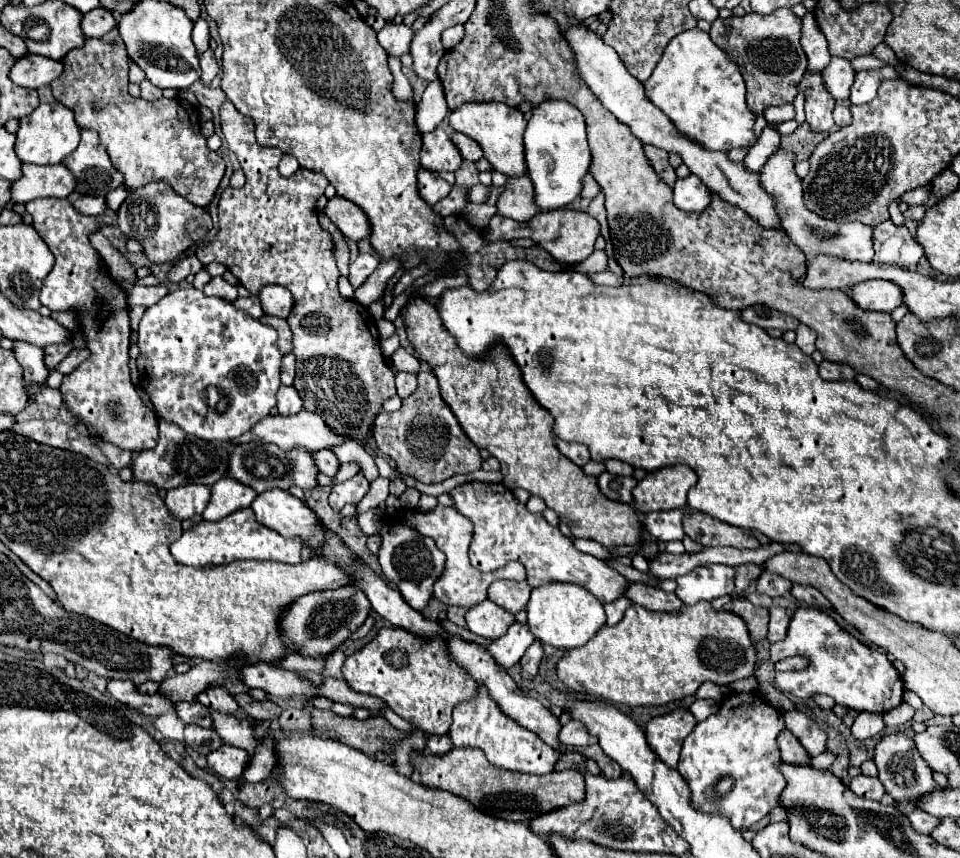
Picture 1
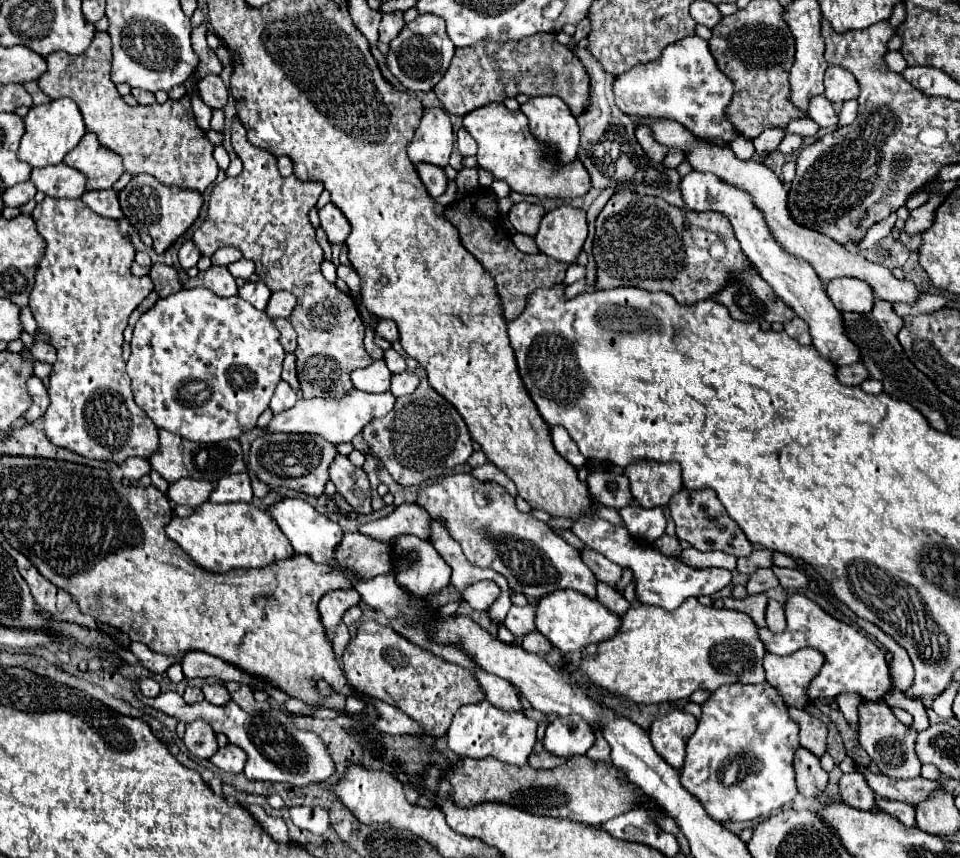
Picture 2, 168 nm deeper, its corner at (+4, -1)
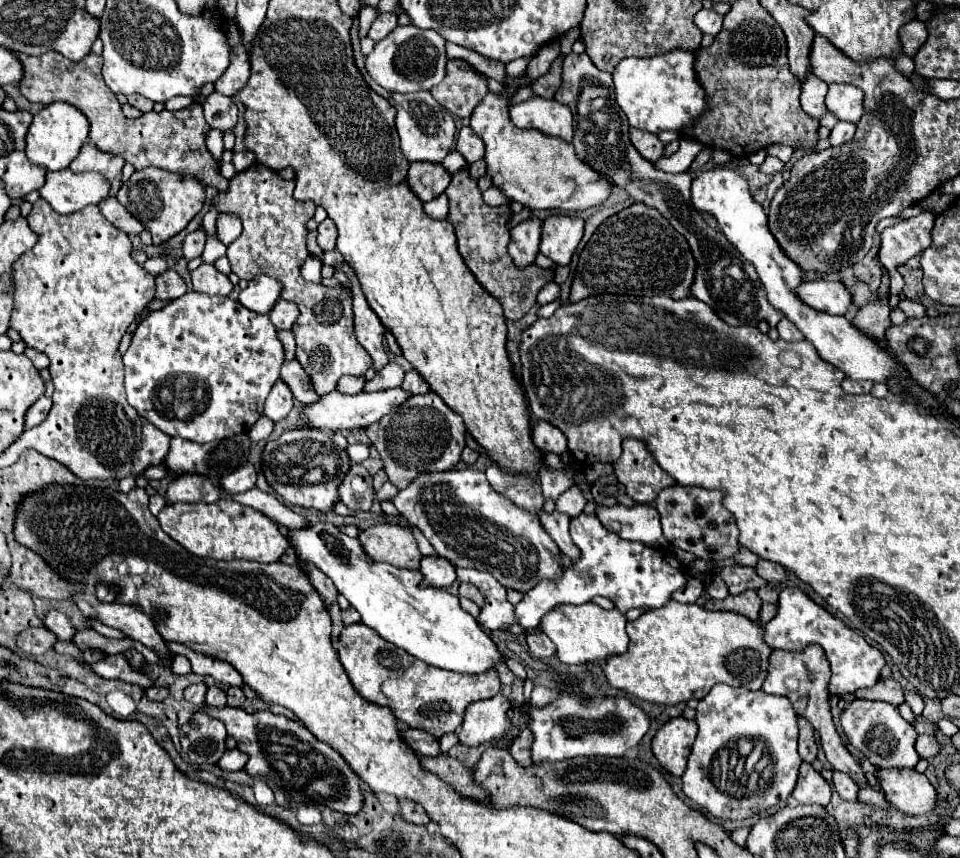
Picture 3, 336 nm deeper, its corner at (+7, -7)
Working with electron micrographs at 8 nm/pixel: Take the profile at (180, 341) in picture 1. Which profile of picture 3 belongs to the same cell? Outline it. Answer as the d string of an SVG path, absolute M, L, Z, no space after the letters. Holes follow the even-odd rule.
M184 293L182 297L174 299L172 303L168 303L164 309L160 311L152 311L134 331L132 343L128 347L128 351L124 353L124 367L126 367L126 395L128 395L128 403L138 411L140 417L144 417L148 423L152 423L154 427L158 427L162 433L170 435L170 437L182 437L194 443L210 443L214 439L224 439L224 437L232 437L236 433L242 431L250 431L250 427L258 421L258 417L262 415L262 407L264 401L274 385L274 381L280 377L280 367L282 367L282 343L276 337L276 329L270 323L268 315L256 315L252 311L248 311L242 303L232 301L230 297L208 297L204 293Z

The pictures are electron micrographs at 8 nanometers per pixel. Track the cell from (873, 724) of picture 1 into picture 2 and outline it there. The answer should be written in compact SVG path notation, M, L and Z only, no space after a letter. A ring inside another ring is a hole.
M843 693L843 695L836 697L835 700L837 705L839 705L839 709L841 709L841 713L845 715L847 723L849 723L851 727L857 727L857 723L859 723L859 717L857 717L857 707L859 707L861 699L859 699L855 693Z

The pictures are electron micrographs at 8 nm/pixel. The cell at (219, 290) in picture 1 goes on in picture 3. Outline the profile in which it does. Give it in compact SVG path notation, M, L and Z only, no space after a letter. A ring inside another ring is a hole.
M202 263L198 269L192 271L192 285L194 285L194 291L198 293L224 295L224 297L230 295L234 289L230 279L220 271L216 271L216 267L210 263Z

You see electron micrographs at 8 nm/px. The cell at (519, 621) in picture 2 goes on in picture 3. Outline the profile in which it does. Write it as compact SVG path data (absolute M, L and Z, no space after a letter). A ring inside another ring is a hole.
M580 513L570 519L570 535L574 545L580 549L580 559L572 561L570 567L564 567L564 573L558 581L544 581L526 591L522 601L516 605L518 623L524 629L532 629L540 625L540 619L558 605L582 605L592 601L596 595L610 599L618 611L626 613L632 607L656 609L662 607L670 595L684 587L686 577L680 561L672 555L664 555L656 547L648 547L646 543L624 541L612 531L604 529L596 515Z

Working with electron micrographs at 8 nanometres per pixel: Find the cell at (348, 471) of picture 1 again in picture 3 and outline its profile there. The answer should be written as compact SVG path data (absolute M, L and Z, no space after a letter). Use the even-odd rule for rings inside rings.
M354 443L354 445L348 445L348 455L350 455L350 461L352 463L360 463L364 459L368 459L368 453L370 453L370 445L366 443Z

